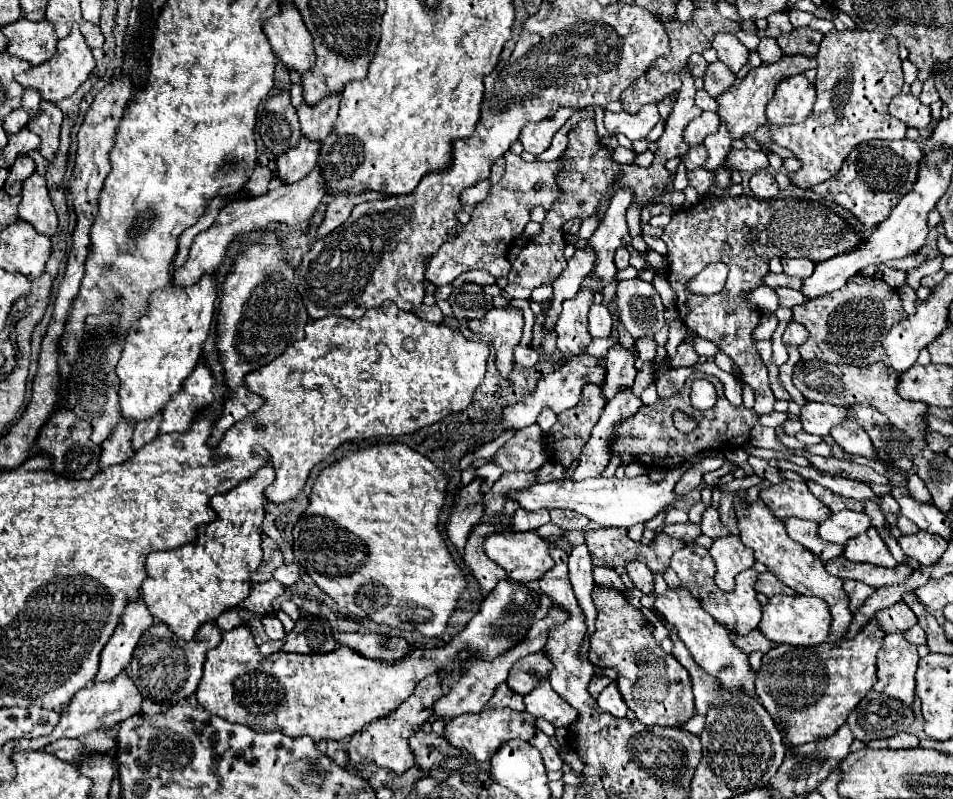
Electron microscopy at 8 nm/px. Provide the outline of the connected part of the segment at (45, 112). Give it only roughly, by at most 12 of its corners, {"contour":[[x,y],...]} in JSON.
{"contour":[[40,103],[28,129],[36,133],[40,153],[52,161],[60,145],[62,111]]}

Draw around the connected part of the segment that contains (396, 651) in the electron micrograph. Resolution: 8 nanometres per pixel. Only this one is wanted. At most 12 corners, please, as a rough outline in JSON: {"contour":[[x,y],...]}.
{"contour":[[338,633],[336,641],[370,659],[402,659],[404,639],[378,633]]}

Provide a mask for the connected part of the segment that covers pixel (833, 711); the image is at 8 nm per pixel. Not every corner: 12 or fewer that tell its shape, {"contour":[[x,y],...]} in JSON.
{"contour":[[874,619],[850,641],[778,645],[756,691],[790,743],[834,735],[876,683]]}

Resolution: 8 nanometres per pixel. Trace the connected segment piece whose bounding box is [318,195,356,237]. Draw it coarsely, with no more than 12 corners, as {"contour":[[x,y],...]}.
{"contour":[[334,195],[328,201],[318,237],[340,227],[356,205],[354,197]]}

